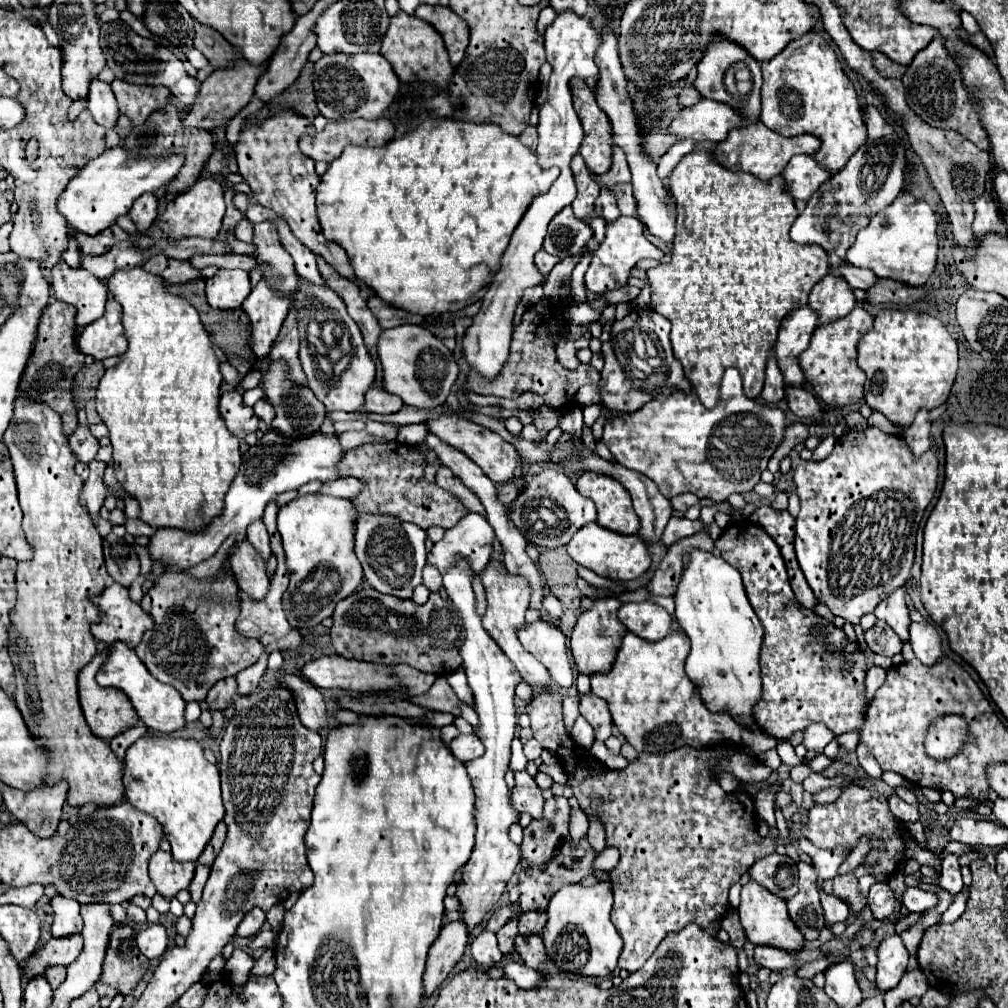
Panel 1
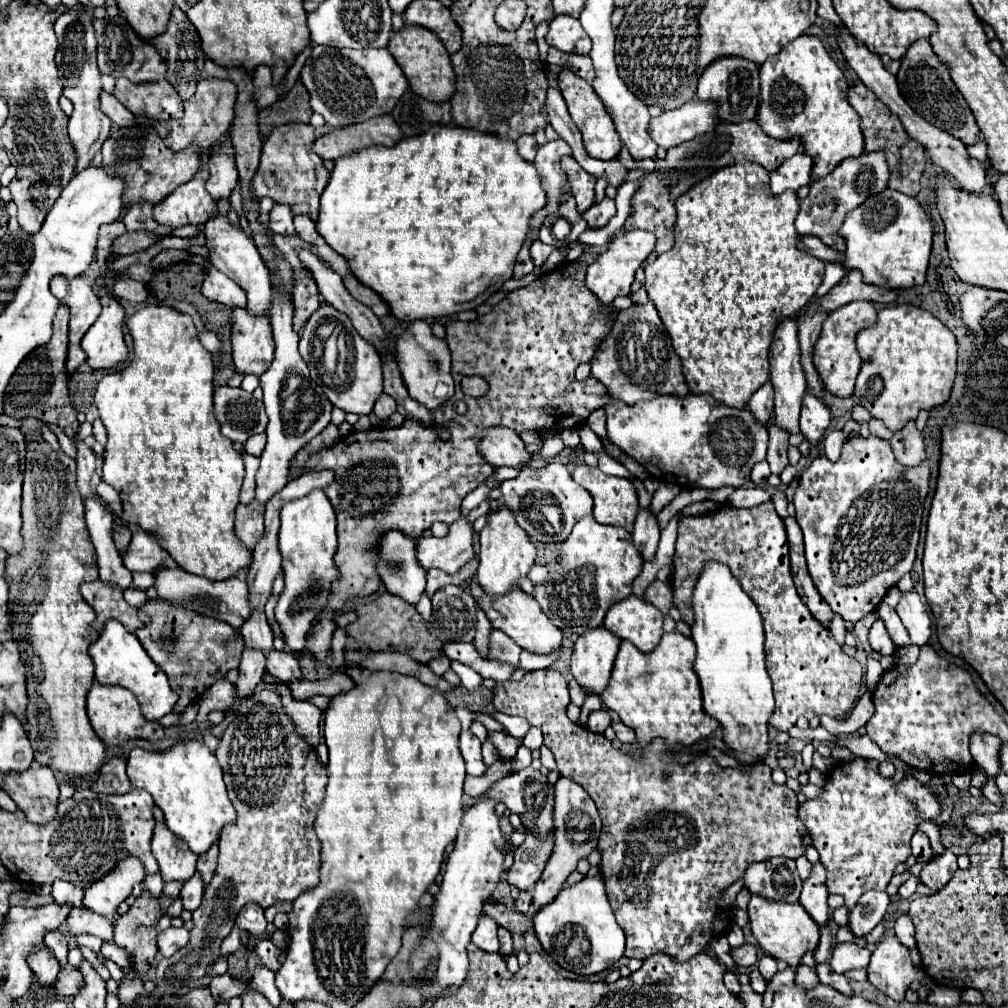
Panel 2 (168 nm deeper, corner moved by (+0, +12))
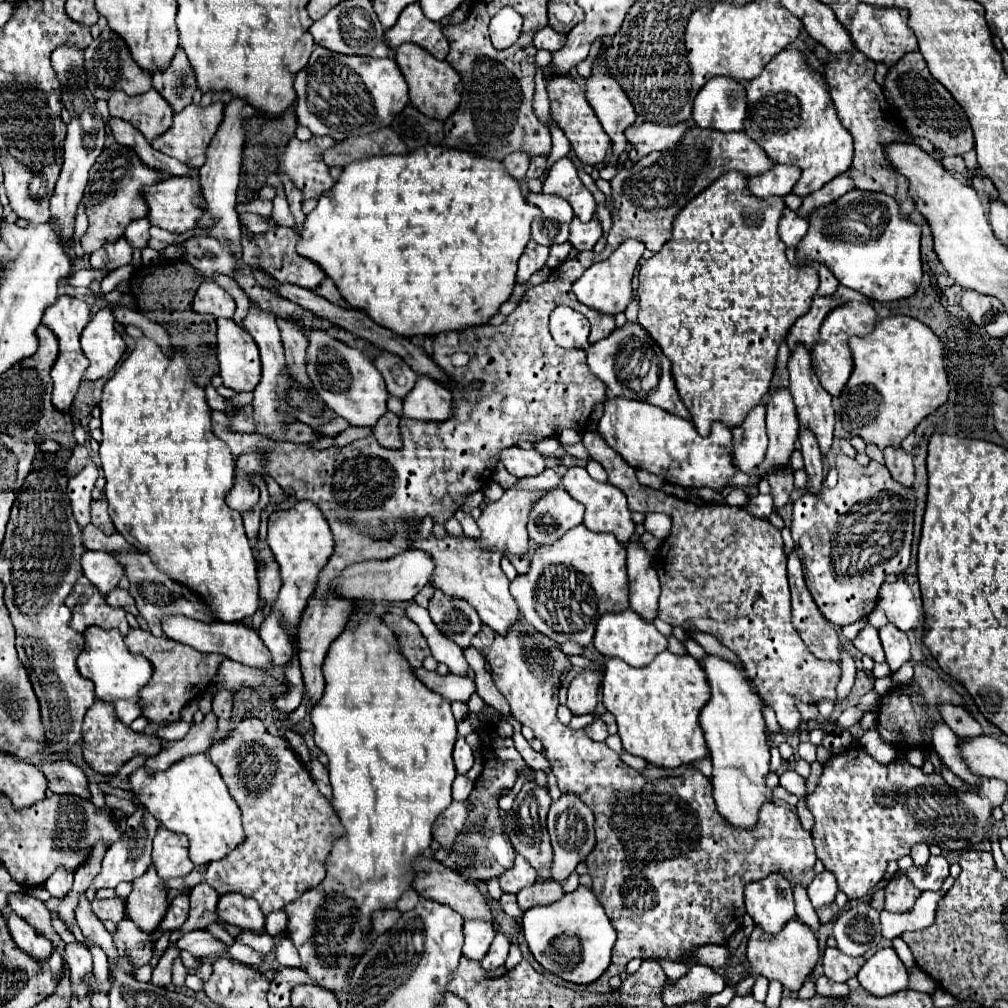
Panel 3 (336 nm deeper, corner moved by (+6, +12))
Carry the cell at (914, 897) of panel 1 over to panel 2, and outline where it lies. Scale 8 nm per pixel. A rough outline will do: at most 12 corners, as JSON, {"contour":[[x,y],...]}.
{"contour":[[909,878],[901,884],[899,896],[911,898],[915,894],[919,878]]}

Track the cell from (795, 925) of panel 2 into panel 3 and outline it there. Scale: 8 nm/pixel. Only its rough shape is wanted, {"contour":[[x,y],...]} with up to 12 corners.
{"contour":[[791,918],[777,934],[755,926],[747,940],[751,994],[757,976],[791,992],[811,974],[819,946],[813,930]]}

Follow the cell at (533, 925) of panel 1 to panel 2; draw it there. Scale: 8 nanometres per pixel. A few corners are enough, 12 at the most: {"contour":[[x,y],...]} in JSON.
{"contour":[[577,782],[555,784],[553,850],[531,890],[555,900],[577,862],[597,848],[595,802]]}

